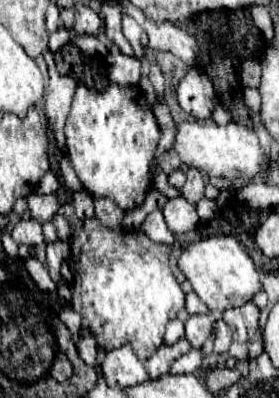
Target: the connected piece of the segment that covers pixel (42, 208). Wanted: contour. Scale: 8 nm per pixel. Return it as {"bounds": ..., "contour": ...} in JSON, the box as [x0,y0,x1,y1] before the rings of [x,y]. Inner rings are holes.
{"bounds":[27,194,59,224],"contour":[[[31,194],[31,196],[27,196],[27,202],[29,202],[31,218],[37,220],[39,224],[51,222],[53,216],[57,214],[57,208],[59,208],[59,202],[57,202],[57,196],[55,194],[49,194],[49,196]]]}

